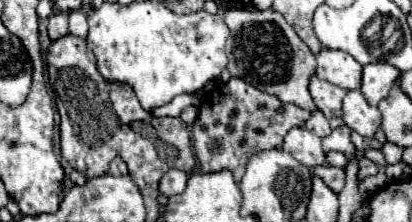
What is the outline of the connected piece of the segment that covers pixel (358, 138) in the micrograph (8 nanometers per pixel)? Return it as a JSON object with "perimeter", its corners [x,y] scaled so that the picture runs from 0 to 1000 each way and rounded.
{"perimeter":[[[864,595],[852,599],[852,635],[871,685],[883,685],[896,671],[927,671],[930,653],[920,644],[910,622],[888,622]]]}

